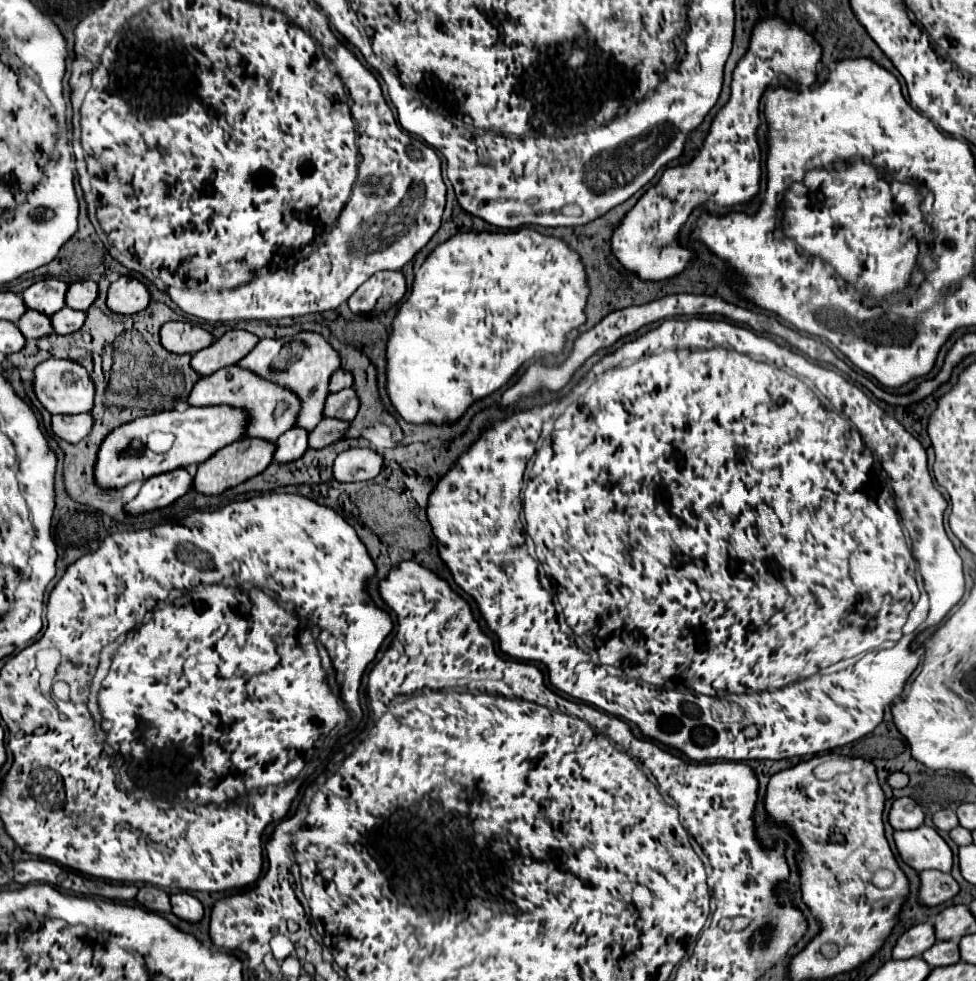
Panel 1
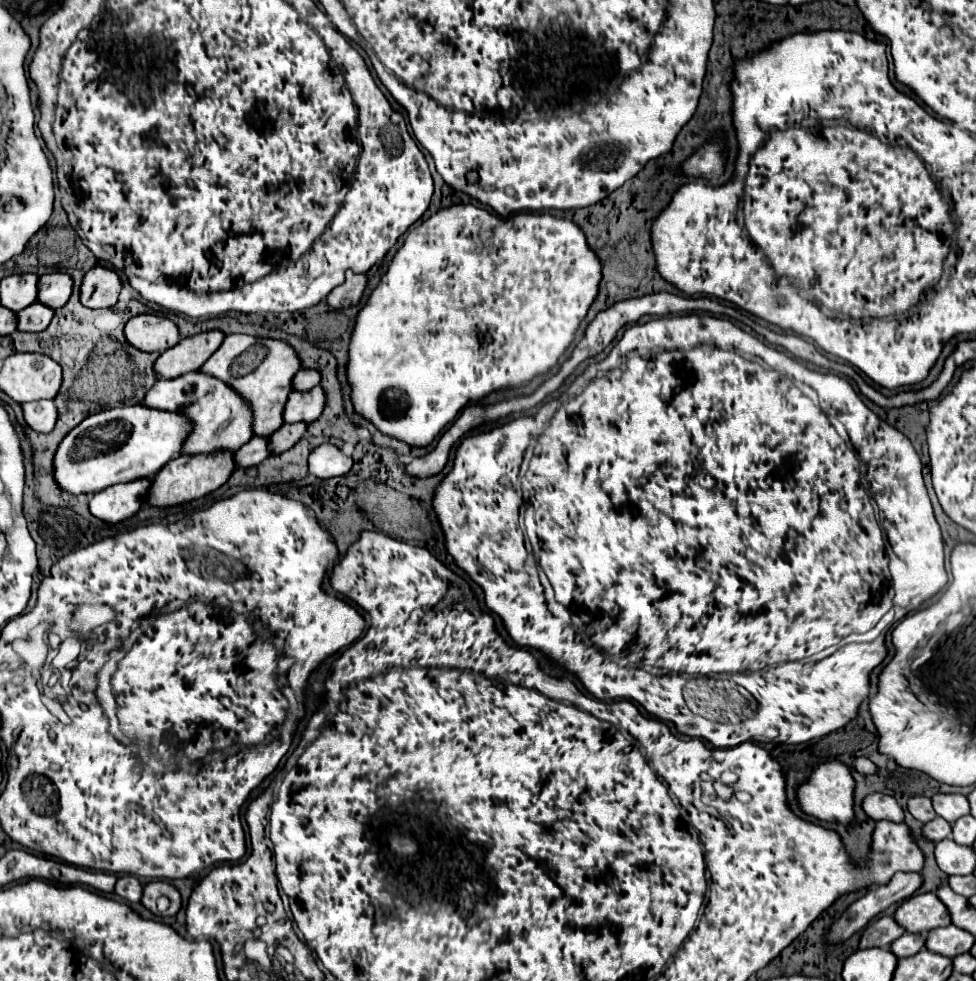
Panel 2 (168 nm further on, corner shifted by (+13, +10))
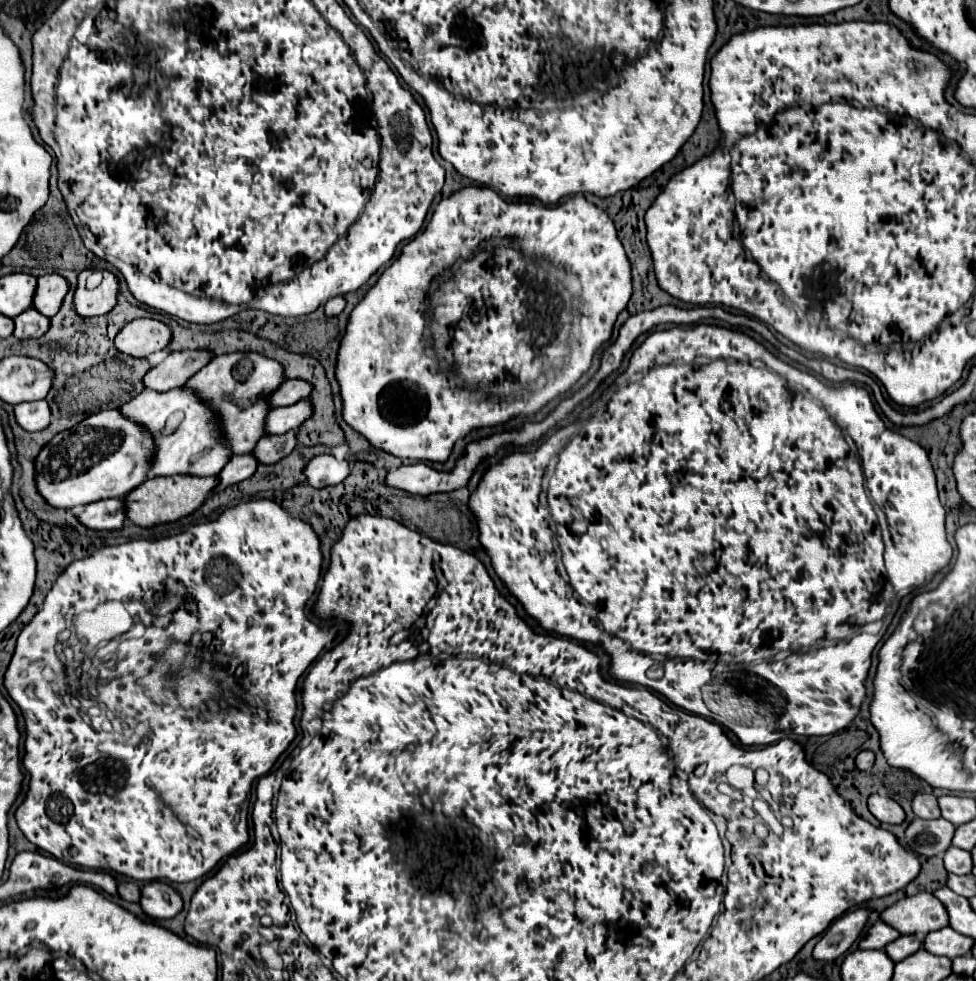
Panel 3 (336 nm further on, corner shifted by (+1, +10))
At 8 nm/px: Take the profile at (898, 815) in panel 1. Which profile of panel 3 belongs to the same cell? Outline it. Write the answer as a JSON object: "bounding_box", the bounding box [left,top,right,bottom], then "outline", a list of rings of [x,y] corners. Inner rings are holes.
{"bounding_box":[868,794,904,824],"outline":[[[872,794],[868,798],[868,810],[880,822],[886,822],[886,824],[902,824],[904,822],[904,810],[892,798],[886,798],[886,796],[880,796],[880,794]]]}

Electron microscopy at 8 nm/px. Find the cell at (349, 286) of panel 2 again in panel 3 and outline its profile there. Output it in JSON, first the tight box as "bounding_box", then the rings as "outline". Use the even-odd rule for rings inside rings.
{"bounding_box":[324,296,346,316],"outline":[[[336,296],[336,298],[332,298],[332,300],[328,300],[328,302],[324,304],[324,314],[326,314],[326,316],[338,316],[338,314],[344,310],[344,306],[346,306],[344,298],[342,298],[342,296]]]}

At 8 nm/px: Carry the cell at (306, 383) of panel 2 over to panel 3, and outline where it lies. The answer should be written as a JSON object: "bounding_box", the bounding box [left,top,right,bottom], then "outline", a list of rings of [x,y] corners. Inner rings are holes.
{"bounding_box":[270,380,312,408],"outline":[[[284,380],[278,388],[280,388],[280,390],[272,392],[272,396],[270,396],[272,408],[294,404],[294,402],[298,402],[298,400],[308,398],[308,392],[312,392],[310,384],[304,384],[302,380],[288,380],[288,382]]]}

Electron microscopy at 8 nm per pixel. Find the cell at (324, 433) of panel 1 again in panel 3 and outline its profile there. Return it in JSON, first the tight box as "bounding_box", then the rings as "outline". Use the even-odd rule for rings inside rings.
{"bounding_box":[252,432,296,464],"outline":[[[286,432],[286,434],[276,434],[276,436],[262,436],[258,444],[254,446],[252,454],[258,460],[258,464],[276,464],[276,460],[282,460],[292,452],[296,446],[296,432]]]}

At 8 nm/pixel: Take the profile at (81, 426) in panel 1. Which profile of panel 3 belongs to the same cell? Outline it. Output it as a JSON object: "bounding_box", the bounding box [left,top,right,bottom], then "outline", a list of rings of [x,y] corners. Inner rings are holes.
{"bounding_box":[14,400,52,432],"outline":[[[44,400],[16,404],[14,406],[14,416],[16,416],[16,422],[26,432],[38,432],[38,430],[46,428],[50,424],[50,420],[52,420],[50,408],[48,408],[48,404]]]}

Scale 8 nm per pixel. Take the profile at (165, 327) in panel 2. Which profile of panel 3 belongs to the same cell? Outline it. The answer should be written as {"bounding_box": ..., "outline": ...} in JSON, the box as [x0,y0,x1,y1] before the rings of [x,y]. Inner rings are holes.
{"bounding_box":[114,318,170,358],"outline":[[[136,318],[116,334],[114,346],[122,354],[144,358],[162,350],[170,338],[170,328],[162,322],[152,318]]]}

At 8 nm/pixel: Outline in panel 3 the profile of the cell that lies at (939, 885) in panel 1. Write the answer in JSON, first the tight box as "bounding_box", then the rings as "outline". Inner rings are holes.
{"bounding_box":[812,908,868,960],"outline":[[[858,908],[852,912],[846,912],[844,916],[840,916],[820,938],[820,942],[814,946],[812,956],[816,960],[836,960],[838,956],[842,956],[860,936],[864,924],[868,918],[868,910]]]}

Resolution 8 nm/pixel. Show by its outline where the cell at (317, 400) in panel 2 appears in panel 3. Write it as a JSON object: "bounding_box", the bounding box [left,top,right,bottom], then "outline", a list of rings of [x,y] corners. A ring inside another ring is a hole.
{"bounding_box":[264,400,312,434],"outline":[[[300,400],[292,406],[274,408],[266,416],[264,432],[266,434],[284,434],[288,430],[296,430],[300,426],[300,420],[304,420],[308,412],[312,412],[312,408],[308,408],[308,400]]]}

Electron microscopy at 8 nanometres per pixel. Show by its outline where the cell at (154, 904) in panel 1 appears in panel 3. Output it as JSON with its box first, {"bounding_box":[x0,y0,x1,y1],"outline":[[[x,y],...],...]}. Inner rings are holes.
{"bounding_box":[118,882,140,902],"outline":[[[122,882],[122,884],[118,884],[118,894],[120,894],[120,898],[124,898],[128,902],[138,902],[140,888],[136,882]]]}

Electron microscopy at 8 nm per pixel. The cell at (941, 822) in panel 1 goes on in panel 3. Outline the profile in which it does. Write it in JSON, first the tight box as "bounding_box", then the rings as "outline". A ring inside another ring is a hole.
{"bounding_box":[912,794,938,818],"outline":[[[916,794],[912,800],[912,810],[918,818],[938,818],[938,798],[934,794]]]}

